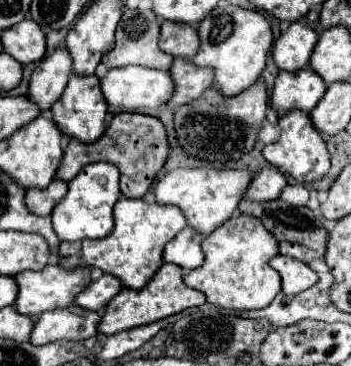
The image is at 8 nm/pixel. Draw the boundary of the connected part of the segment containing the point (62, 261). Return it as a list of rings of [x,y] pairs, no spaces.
[[[119,197],[115,205],[115,229],[111,235],[99,241],[85,239],[81,243],[61,241],[59,245],[59,267],[99,267],[103,273],[113,275],[121,281],[121,287],[141,289],[163,265],[163,247],[183,227],[187,227],[183,213],[175,207],[159,207],[157,203],[143,203],[141,199]]]

